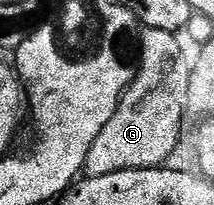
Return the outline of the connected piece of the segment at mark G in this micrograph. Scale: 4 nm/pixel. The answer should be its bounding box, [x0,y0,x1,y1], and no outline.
[83,29,192,177]

